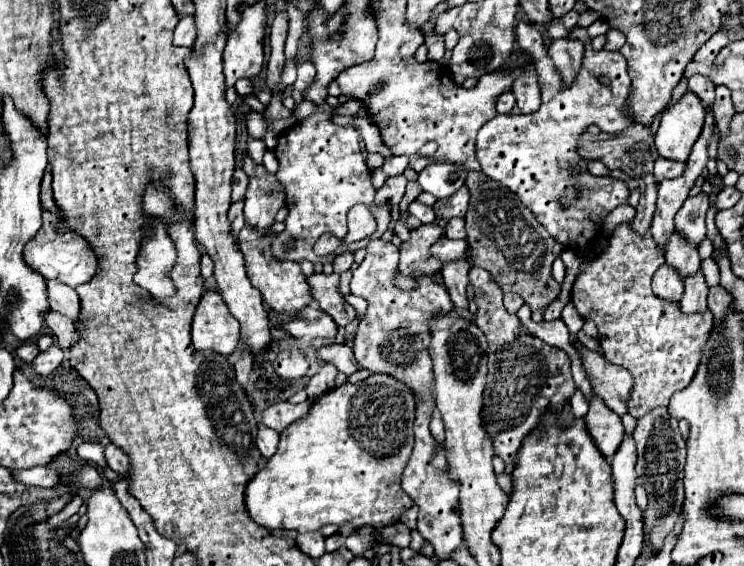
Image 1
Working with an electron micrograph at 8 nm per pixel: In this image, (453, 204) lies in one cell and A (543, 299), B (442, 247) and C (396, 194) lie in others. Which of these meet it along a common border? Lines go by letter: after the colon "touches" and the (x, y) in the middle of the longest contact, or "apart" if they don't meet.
A: touches (468, 200)
B: apart
C: apart

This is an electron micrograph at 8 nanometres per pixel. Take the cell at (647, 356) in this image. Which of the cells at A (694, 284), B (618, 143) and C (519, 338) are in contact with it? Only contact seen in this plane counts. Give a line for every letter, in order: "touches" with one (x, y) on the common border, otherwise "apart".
A: touches (690, 313)
B: touches (636, 231)
C: apart

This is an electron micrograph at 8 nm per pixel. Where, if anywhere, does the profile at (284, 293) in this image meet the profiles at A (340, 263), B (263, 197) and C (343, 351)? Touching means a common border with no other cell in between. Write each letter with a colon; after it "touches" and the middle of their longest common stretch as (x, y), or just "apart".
A: apart
B: touches (257, 230)
C: apart

